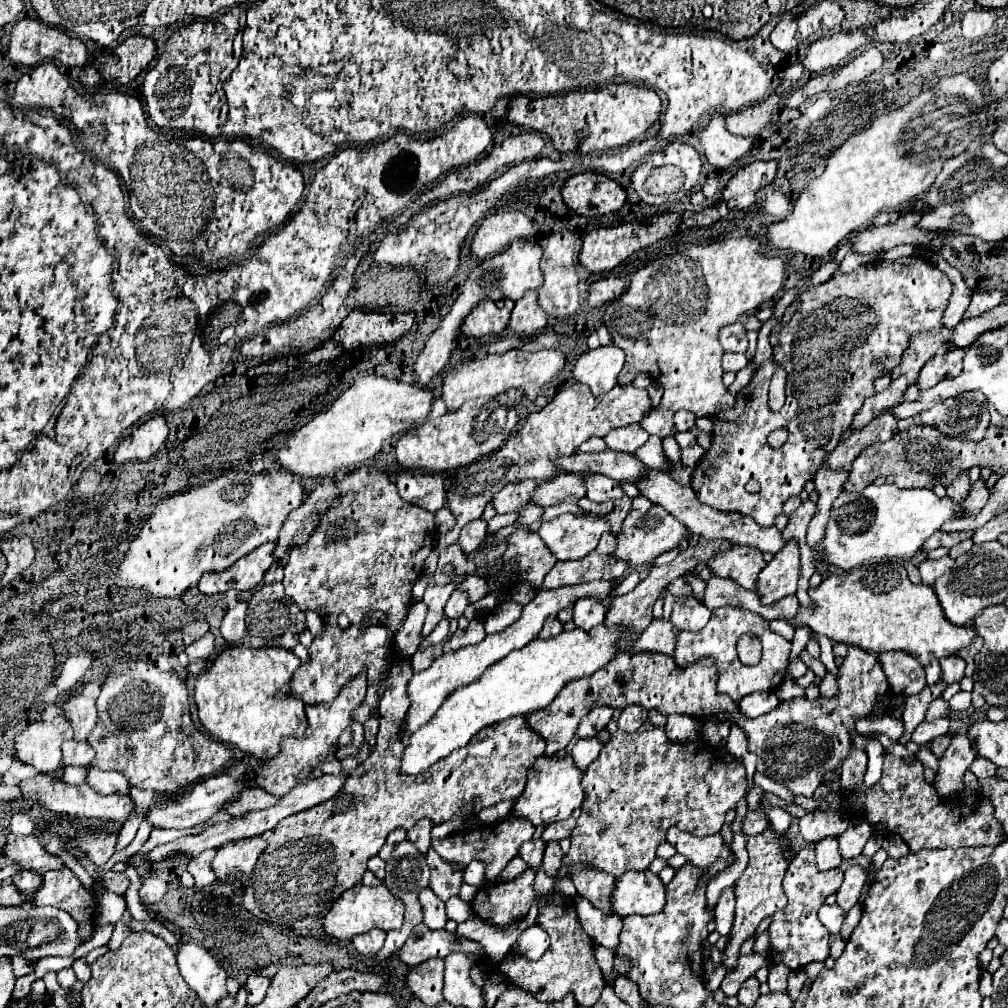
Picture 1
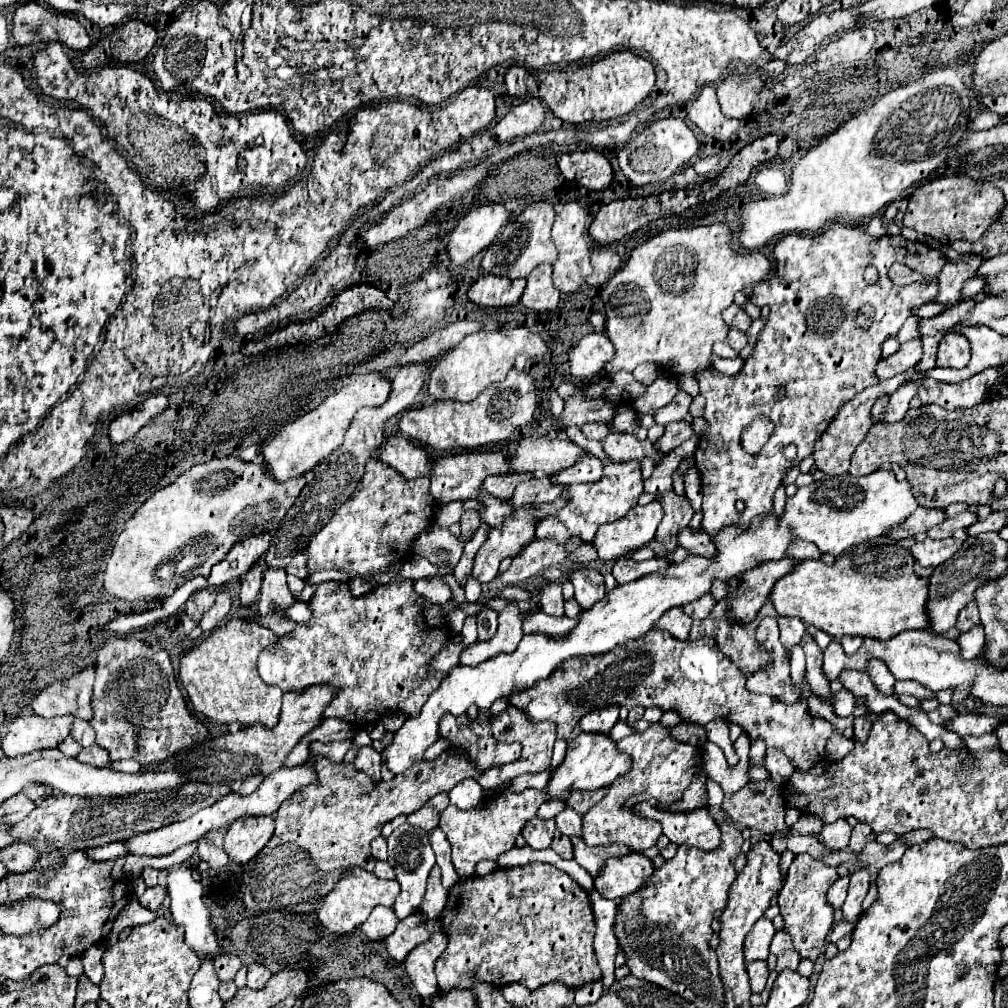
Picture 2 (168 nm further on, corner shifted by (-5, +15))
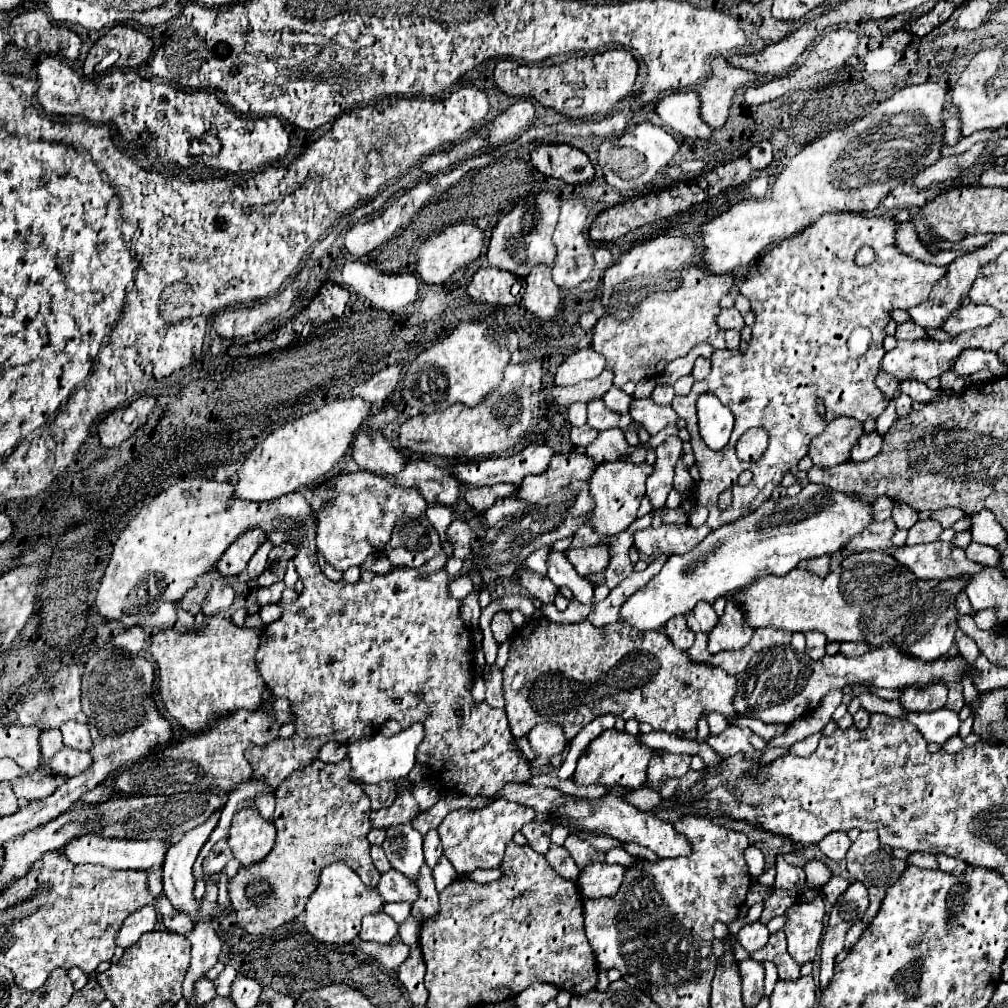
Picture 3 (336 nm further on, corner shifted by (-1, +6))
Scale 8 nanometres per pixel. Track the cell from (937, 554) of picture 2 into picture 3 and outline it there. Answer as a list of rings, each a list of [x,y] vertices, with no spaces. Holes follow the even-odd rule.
[[[931,542],[921,546],[901,546],[893,552],[893,558],[907,566],[921,580],[943,580],[943,578],[959,578],[963,574],[975,574],[983,566],[969,562],[961,556],[961,548],[949,542]]]

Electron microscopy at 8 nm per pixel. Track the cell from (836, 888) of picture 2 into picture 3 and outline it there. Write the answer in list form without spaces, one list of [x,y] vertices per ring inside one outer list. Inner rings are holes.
[[[833,876],[833,878],[823,886],[823,894],[825,894],[825,898],[827,898],[831,904],[835,904],[837,898],[839,898],[847,888],[849,888],[849,880],[845,880],[845,878],[841,878],[841,876]]]

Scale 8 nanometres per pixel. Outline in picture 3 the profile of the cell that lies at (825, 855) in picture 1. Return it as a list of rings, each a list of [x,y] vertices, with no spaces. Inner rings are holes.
[[[831,832],[819,842],[821,852],[825,856],[829,856],[831,860],[843,860],[849,846],[851,846],[851,840],[849,840],[849,836],[845,832]]]

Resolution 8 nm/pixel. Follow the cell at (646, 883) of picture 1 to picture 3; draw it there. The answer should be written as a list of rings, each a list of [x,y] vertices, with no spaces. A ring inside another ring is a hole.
[[[591,862],[585,866],[577,878],[577,886],[585,898],[613,896],[623,882],[623,866],[619,864],[599,864]]]

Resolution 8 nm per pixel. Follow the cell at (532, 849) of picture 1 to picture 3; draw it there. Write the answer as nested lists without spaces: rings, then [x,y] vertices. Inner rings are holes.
[[[531,822],[521,828],[523,836],[527,838],[527,844],[539,854],[547,854],[549,844],[551,844],[551,840],[549,840],[551,830],[553,830],[551,822]]]

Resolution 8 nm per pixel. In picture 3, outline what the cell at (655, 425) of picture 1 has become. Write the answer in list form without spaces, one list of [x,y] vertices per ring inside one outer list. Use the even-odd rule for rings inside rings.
[[[657,384],[651,398],[655,404],[671,404],[675,392],[673,392],[673,386],[663,386],[663,384]]]

